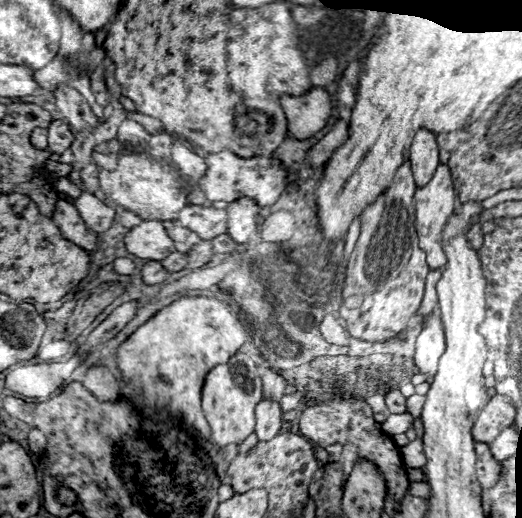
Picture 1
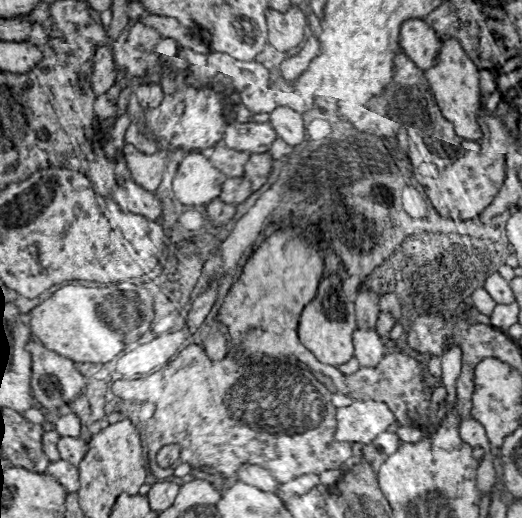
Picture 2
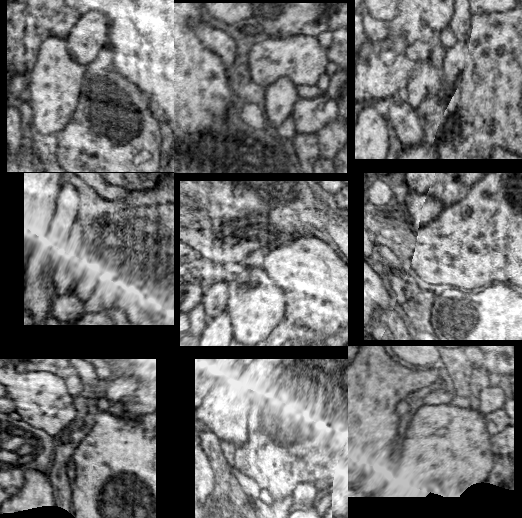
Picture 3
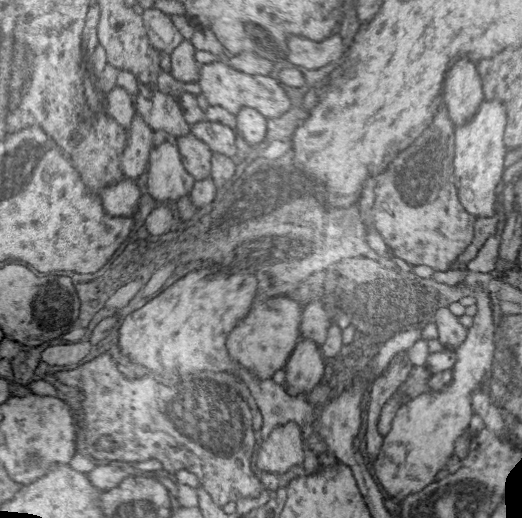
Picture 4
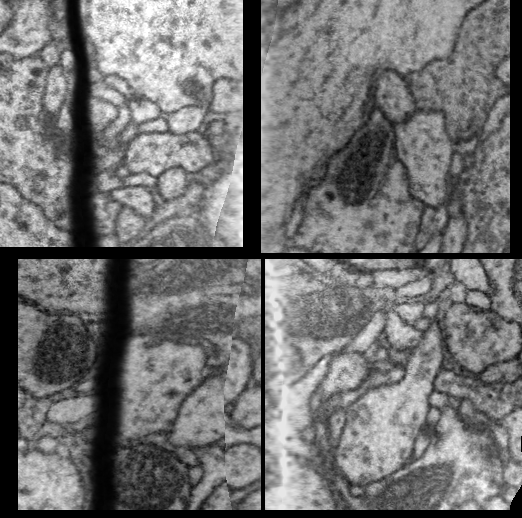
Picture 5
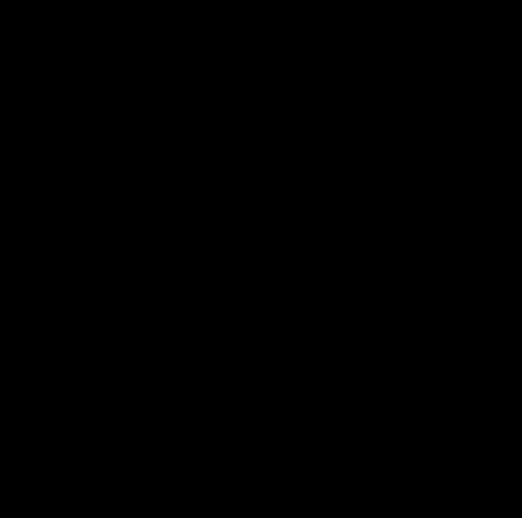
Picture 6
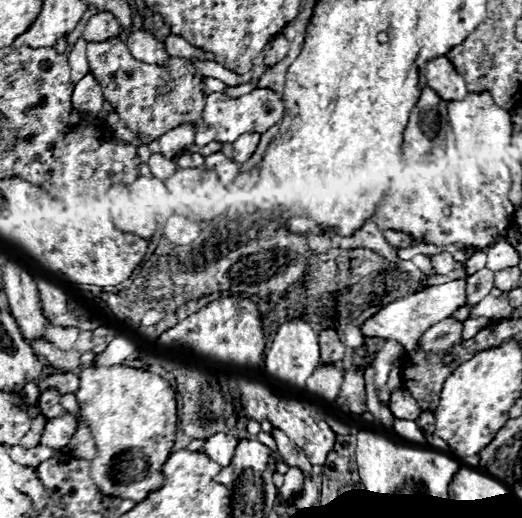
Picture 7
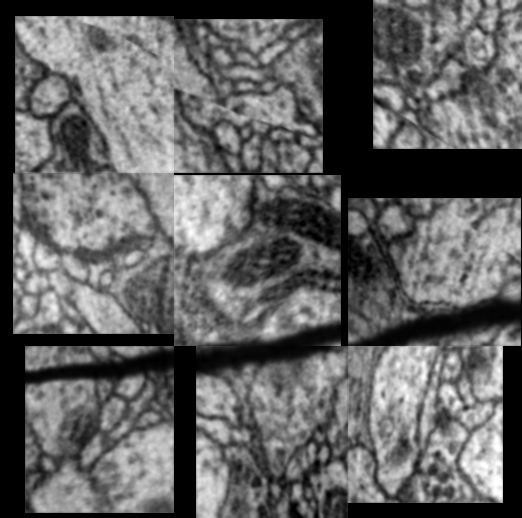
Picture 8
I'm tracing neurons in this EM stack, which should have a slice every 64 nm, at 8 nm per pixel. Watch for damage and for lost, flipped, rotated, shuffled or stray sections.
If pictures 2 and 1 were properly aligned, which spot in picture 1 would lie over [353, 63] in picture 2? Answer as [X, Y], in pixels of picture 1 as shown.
[371, 157]

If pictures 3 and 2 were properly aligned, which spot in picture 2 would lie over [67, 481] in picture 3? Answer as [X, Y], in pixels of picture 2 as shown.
[488, 498]

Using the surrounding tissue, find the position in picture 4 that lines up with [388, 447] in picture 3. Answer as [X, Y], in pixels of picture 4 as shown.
[86, 427]

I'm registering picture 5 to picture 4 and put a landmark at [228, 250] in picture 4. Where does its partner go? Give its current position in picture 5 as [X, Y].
[181, 311]

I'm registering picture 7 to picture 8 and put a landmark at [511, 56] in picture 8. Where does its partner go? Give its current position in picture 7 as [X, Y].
[55, 103]

